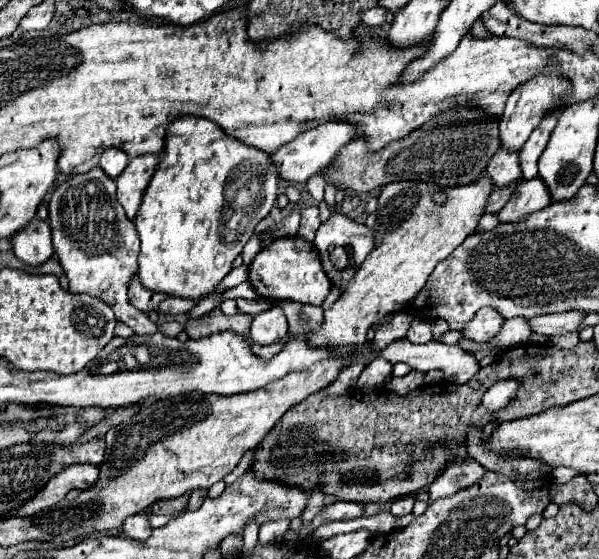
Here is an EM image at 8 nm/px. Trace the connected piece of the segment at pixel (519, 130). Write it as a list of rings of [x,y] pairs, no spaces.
[[[548,64],[548,74],[540,74],[536,78],[532,78],[532,82],[528,82],[526,86],[516,88],[508,102],[506,102],[506,110],[504,116],[500,120],[500,144],[502,148],[506,148],[508,152],[518,152],[522,150],[522,146],[526,144],[528,136],[532,134],[532,130],[540,124],[540,120],[544,118],[544,114],[548,112],[548,108],[560,100],[560,96],[564,96],[566,92],[570,92],[570,82],[558,74],[558,66],[556,64]]]

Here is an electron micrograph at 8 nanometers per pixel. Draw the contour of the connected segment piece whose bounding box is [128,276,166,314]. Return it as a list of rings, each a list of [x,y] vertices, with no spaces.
[[[138,276],[132,278],[130,290],[128,290],[128,298],[130,298],[130,304],[132,304],[134,308],[138,308],[140,312],[144,312],[144,314],[150,314],[152,310],[158,308],[158,304],[160,304],[162,300],[166,300],[166,296],[160,296],[160,294],[156,294],[156,292],[144,290],[144,286],[142,286],[140,280],[138,280]]]

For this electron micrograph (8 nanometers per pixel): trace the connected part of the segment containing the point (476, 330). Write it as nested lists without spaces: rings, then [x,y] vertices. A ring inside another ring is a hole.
[[[482,308],[460,332],[468,340],[488,342],[492,336],[496,336],[496,330],[500,330],[502,322],[504,322],[502,316],[496,316],[496,312],[492,312],[490,308]]]

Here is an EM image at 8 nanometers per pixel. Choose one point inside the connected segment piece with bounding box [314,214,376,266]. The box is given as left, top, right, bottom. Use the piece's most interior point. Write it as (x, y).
(338, 230)

